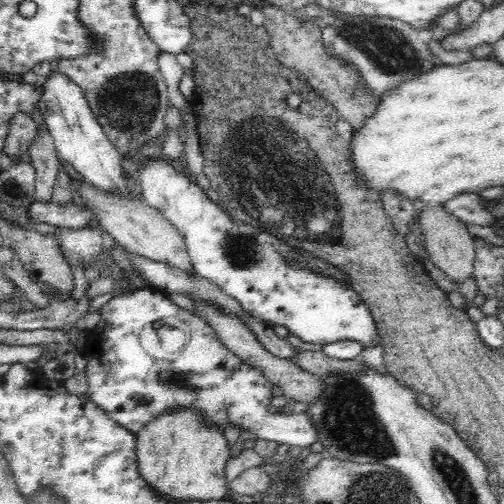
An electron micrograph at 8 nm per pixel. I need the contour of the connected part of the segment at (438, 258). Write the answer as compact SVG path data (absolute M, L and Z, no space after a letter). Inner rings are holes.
M443 203L439 205L425 204L419 215L419 224L424 236L427 256L432 262L446 272L450 280L462 282L473 276L475 263L475 237L468 232L466 223L450 215Z

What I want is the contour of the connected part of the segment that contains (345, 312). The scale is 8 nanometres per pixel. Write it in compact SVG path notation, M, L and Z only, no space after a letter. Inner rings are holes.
M163 158L145 159L139 162L142 170L137 180L142 188L143 201L157 208L183 236L195 274L220 287L228 296L235 298L243 311L256 320L285 326L290 334L314 344L332 344L338 340L356 340L363 348L380 345L376 322L368 305L360 295L342 281L328 277L308 267L292 267L296 260L296 249L274 238L270 233L259 231L248 223L232 220L232 217L214 203L197 183L185 175L178 166Z

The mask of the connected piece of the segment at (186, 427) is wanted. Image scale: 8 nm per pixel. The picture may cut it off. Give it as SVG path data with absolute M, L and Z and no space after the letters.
M166 410L138 433L135 453L138 472L162 497L174 501L220 500L229 497L225 464L230 447L223 430L209 426L198 410Z

